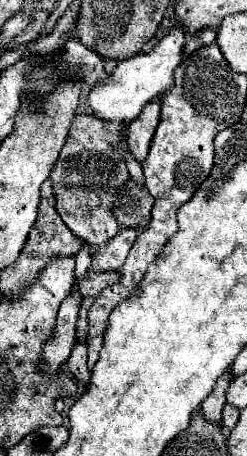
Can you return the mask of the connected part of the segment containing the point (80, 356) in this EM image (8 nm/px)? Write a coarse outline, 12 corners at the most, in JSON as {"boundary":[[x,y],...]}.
{"boundary":[[77,341],[67,369],[79,383],[89,383],[87,343]]}

